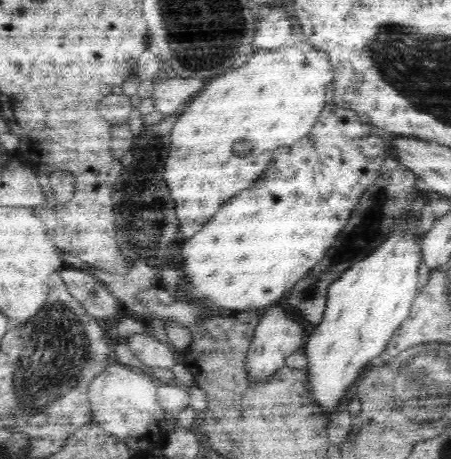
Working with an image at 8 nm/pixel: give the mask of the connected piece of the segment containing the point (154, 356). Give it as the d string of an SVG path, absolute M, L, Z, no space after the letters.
M147 333L127 335L127 342L133 354L147 367L171 369L176 364L169 347Z

